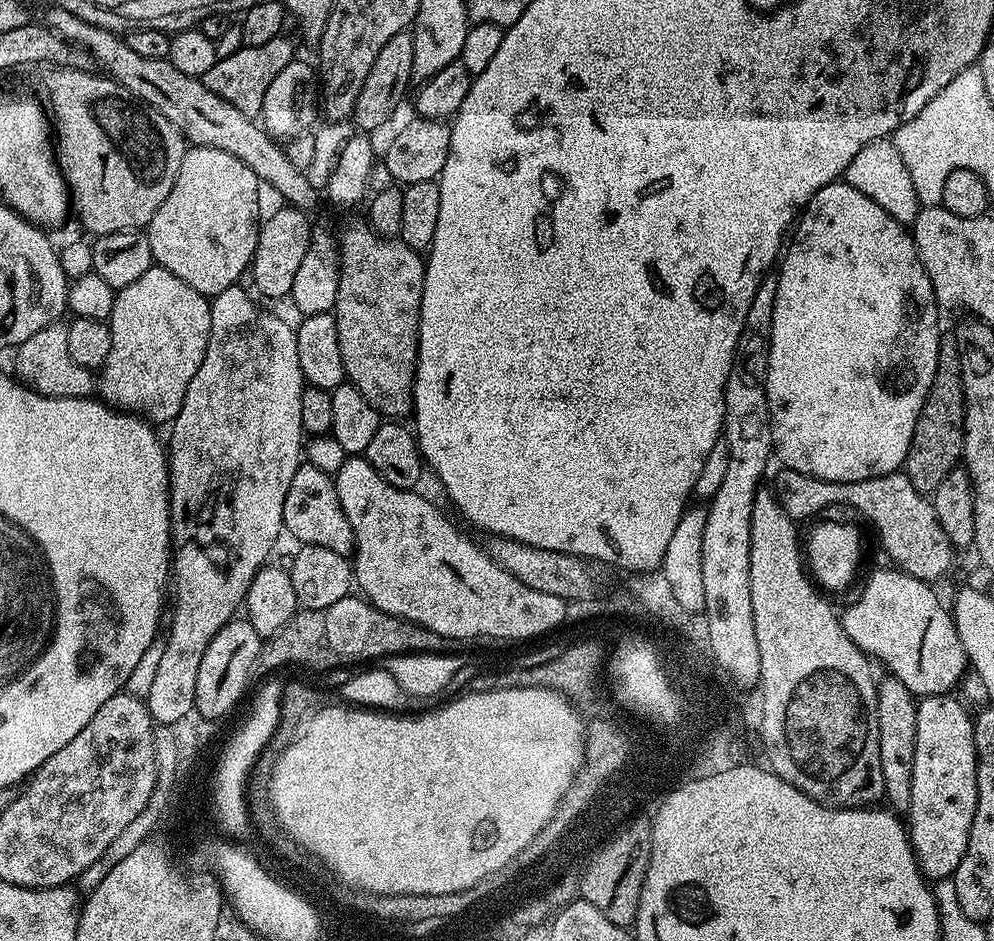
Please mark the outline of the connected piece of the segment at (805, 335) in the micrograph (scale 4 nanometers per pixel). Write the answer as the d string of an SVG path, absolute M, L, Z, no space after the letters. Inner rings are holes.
M843 182L827 184L822 186L822 190L818 190L818 194L808 199L787 241L786 251L779 261L776 281L778 290L774 298L770 358L768 359L768 373L764 379L768 409L772 415L772 447L775 459L777 461L780 459L779 463L790 470L798 470L807 476L830 482L858 482L897 471L908 456L908 447L914 434L914 426L918 422L918 414L922 410L924 399L936 373L938 346L942 335L941 309L936 303L936 295L930 286L930 278L916 253L916 244L912 240L911 231L894 218L890 218L890 214L886 214L886 210L878 206L878 202L854 190L854 186Z

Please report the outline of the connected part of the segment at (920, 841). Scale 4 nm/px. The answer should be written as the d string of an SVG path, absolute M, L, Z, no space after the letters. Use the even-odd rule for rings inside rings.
M945 694L942 696L925 696L916 705L917 710L917 742L914 746L914 768L912 805L906 813L906 827L908 836L912 839L912 848L916 852L916 858L920 867L929 881L947 880L955 876L962 858L966 854L966 842L970 842L970 826L974 822L974 810L978 798L978 786L976 785L976 747L974 746L974 730L972 729L973 717L955 700L955 695Z

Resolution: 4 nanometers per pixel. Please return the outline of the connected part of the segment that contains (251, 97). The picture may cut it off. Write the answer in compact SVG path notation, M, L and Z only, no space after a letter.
M281 34L278 38L270 38L266 46L245 46L230 54L230 58L218 58L210 70L203 76L204 85L218 98L230 102L230 106L238 106L242 114L256 118L262 110L262 98L266 98L266 89L270 82L294 58L292 44L287 35Z

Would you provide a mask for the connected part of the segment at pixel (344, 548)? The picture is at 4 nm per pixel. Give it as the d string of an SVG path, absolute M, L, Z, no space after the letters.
M307 462L301 463L294 482L290 482L290 490L286 490L283 531L300 540L296 542L301 545L326 546L326 550L334 550L339 556L351 557L356 550L356 536L346 518L346 510L342 510L342 502L338 502L335 479Z

